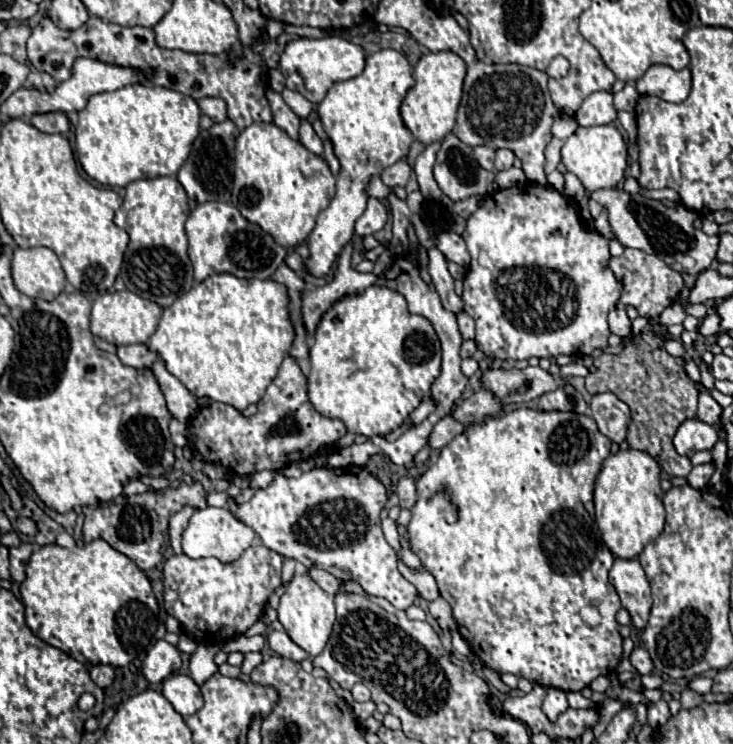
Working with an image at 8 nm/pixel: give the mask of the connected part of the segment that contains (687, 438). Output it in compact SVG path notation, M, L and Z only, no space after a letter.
M687 419L685 423L681 423L673 437L673 445L683 457L693 457L697 451L713 449L717 441L717 429L699 419Z

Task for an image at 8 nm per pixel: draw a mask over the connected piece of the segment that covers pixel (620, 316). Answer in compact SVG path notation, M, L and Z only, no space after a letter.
M615 307L609 313L609 327L631 327L631 321L629 321L623 307Z

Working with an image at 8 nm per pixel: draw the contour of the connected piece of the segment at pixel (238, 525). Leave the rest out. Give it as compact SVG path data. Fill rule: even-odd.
M205 507L197 509L193 517L189 519L187 529L183 531L183 553L191 559L201 557L217 557L223 563L231 563L243 555L247 547L251 547L251 541L255 537L255 531L233 517L229 509L217 509L217 507Z

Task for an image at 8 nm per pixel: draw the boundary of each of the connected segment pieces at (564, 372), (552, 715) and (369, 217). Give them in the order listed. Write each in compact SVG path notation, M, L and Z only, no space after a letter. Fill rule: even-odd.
M572 362L565 366L559 366L559 374L563 377L571 375L586 377L589 374L589 370L578 362Z
M549 689L547 691L547 697L545 697L545 701L543 701L543 711L545 711L545 715L555 723L557 721L557 717L561 715L561 713L565 713L569 709L569 703L567 703L567 697L565 697L565 693L561 691L561 689Z
M369 197L365 213L355 223L355 233L365 237L365 235L371 235L375 231L381 231L385 221L387 221L387 209L385 209L385 205L379 199Z

